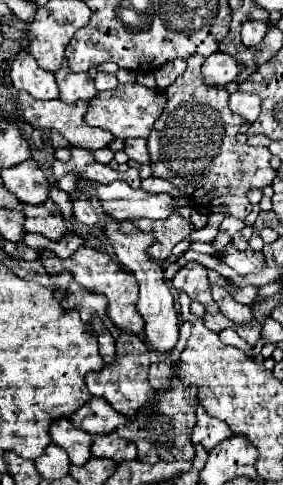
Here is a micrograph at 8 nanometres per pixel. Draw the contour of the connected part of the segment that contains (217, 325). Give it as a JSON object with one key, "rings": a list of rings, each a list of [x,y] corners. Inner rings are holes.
{"rings":[[[209,300],[209,302],[205,304],[205,310],[207,310],[207,314],[205,314],[203,322],[205,322],[205,326],[207,326],[209,330],[221,332],[221,330],[225,330],[225,328],[235,328],[235,324],[221,314],[219,306],[217,306],[213,300]]]}

